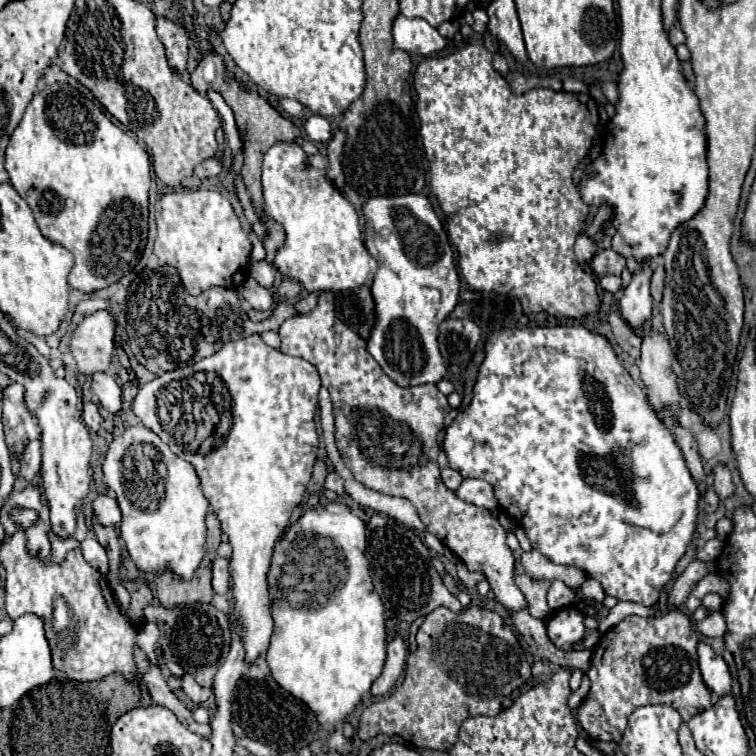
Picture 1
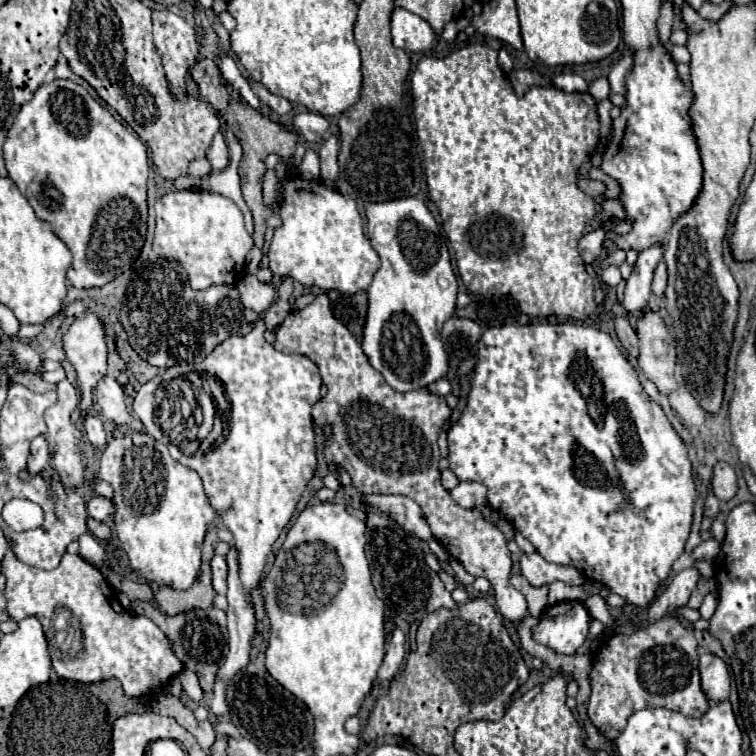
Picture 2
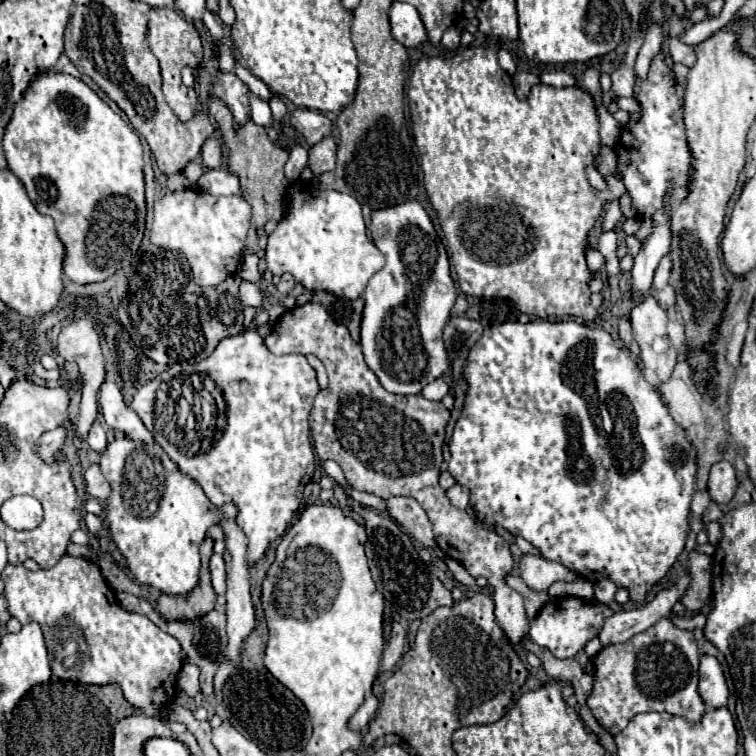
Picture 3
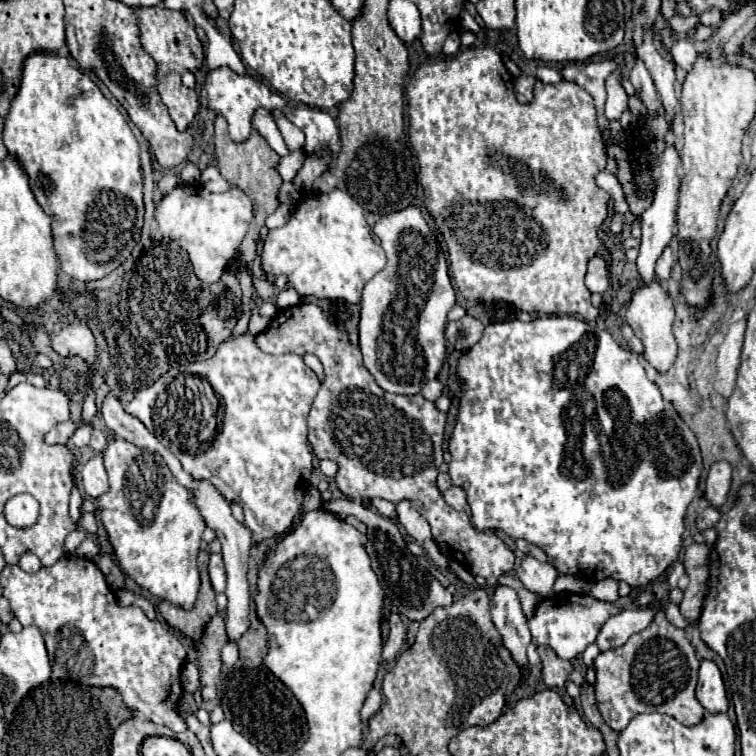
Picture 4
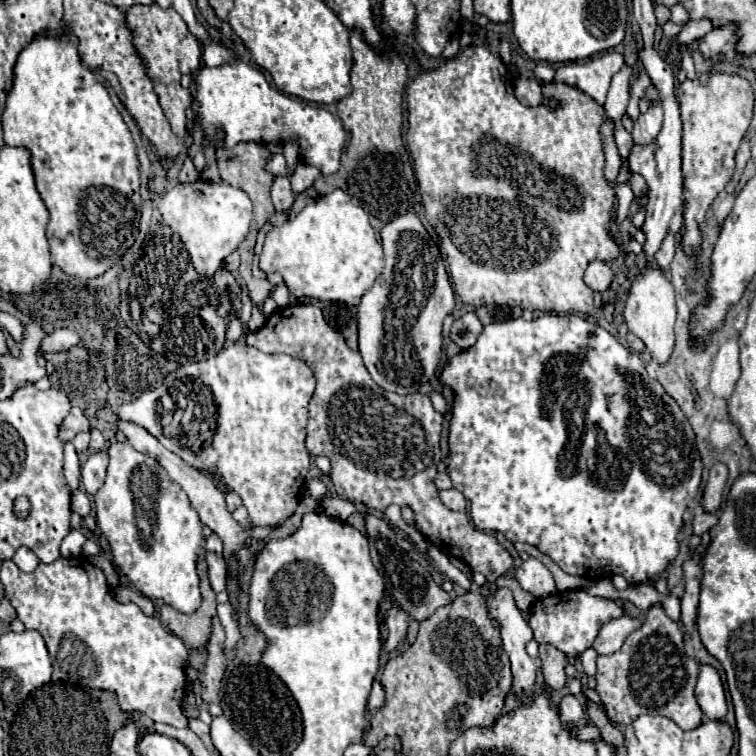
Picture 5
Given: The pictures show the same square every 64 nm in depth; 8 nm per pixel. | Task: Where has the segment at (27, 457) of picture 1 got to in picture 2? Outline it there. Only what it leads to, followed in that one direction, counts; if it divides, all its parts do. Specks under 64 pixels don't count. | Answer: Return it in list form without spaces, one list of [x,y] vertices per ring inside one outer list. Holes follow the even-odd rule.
[[[38,436],[30,444],[30,458],[28,458],[28,472],[38,474],[42,470],[48,470],[48,442],[44,436]]]

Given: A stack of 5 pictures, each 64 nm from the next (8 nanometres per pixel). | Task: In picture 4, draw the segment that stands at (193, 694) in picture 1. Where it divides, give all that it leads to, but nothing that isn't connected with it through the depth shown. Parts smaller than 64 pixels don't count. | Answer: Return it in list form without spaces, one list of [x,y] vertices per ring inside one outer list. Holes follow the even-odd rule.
[[[186,662],[184,670],[182,670],[182,676],[180,676],[180,680],[182,680],[182,688],[184,688],[184,692],[190,692],[190,694],[194,694],[194,692],[196,692],[196,688],[200,686],[200,674],[198,674],[198,668],[196,668],[196,664],[192,664],[192,662]]]

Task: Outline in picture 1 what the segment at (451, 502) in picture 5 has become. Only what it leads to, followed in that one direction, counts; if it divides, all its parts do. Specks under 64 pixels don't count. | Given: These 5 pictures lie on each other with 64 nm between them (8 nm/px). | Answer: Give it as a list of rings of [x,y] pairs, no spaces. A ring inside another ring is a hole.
[[[464,480],[462,486],[456,490],[456,494],[470,504],[476,504],[480,508],[488,508],[488,510],[500,510],[498,498],[494,494],[492,484],[488,484],[486,480]]]

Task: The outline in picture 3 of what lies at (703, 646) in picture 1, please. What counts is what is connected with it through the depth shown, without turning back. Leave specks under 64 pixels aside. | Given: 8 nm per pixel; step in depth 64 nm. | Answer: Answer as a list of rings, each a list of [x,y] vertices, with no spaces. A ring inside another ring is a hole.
[[[700,656],[700,684],[698,692],[706,706],[720,708],[728,702],[728,684],[720,662],[714,656]]]

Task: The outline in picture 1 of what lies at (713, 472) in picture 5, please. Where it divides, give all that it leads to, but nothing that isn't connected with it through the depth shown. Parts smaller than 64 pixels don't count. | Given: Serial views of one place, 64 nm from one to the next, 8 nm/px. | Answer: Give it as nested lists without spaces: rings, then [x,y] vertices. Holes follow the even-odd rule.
[[[724,464],[714,466],[714,490],[720,496],[720,500],[728,498],[734,492],[734,484],[730,478],[730,470]]]

